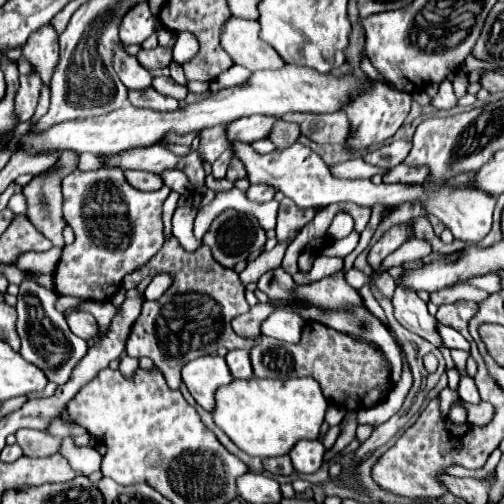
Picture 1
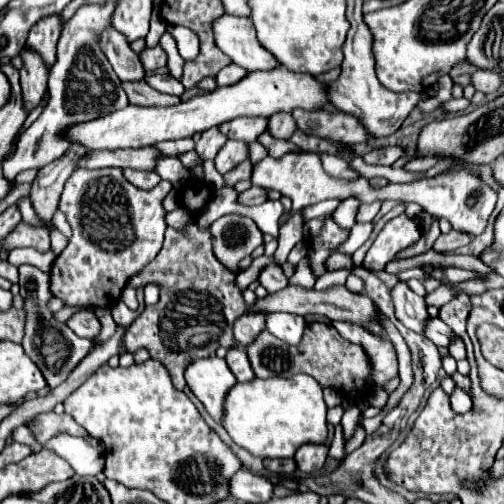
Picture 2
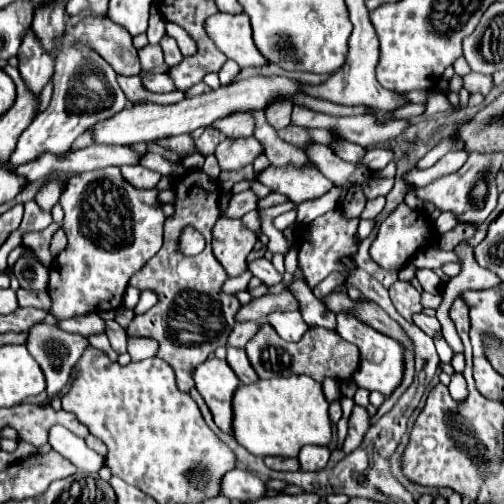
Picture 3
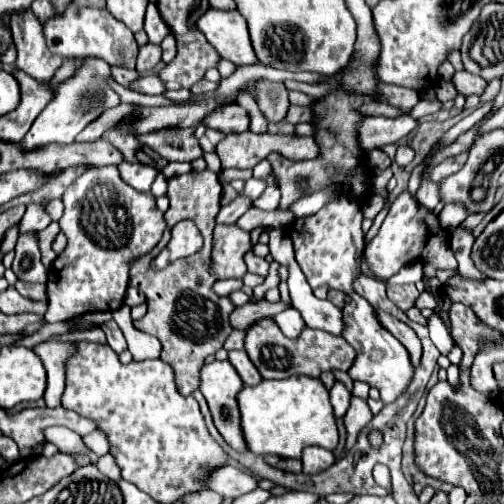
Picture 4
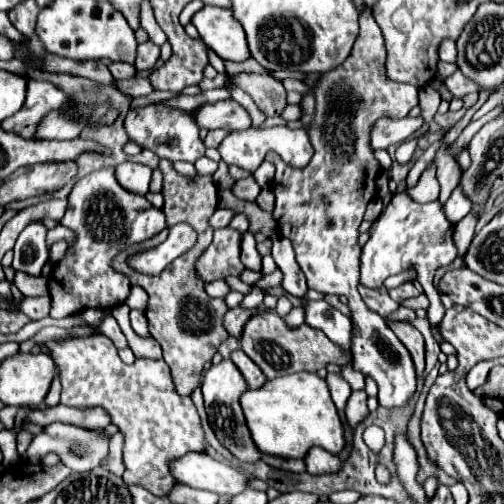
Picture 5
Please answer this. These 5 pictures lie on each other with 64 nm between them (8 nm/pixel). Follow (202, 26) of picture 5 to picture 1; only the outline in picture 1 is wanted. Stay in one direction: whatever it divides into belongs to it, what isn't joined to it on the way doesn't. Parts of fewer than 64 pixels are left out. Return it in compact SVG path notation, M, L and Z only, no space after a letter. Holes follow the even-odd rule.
M230 18L222 28L222 46L234 60L252 72L286 66L280 54L260 40L260 24L244 18Z

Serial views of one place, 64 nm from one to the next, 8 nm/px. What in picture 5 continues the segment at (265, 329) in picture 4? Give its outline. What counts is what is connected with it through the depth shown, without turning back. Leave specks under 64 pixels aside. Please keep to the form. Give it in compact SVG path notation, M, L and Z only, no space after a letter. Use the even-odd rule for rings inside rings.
M260 312L254 318L250 318L240 336L240 344L242 350L252 358L252 362L258 364L266 378L280 378L294 372L318 372L328 364L344 366L350 360L350 354L342 348L336 348L336 344L332 344L332 340L328 340L324 332L310 328L308 324L290 330L276 312Z

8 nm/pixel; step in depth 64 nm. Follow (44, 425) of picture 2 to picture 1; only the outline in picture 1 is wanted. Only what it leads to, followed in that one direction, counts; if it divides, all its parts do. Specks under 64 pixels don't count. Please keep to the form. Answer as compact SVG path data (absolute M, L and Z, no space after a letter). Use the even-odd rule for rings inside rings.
M60 418L60 420L52 422L52 426L48 428L48 432L50 432L52 436L64 438L64 436L81 436L86 434L87 430L85 428L80 428L80 426L68 426L68 424Z

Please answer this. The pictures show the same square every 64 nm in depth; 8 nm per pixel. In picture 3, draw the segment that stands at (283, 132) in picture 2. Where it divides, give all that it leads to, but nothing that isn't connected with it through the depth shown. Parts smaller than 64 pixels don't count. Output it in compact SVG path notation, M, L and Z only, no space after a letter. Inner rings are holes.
M276 100L274 104L270 104L266 110L266 120L274 130L282 130L286 126L290 126L290 112L292 112L292 104L290 102L282 102Z

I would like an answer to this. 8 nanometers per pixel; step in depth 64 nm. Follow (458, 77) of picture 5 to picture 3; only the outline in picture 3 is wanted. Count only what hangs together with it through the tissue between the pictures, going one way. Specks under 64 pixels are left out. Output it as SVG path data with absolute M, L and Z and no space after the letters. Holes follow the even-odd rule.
M470 72L468 76L464 76L464 88L470 92L482 92L486 96L494 88L494 82L492 82L492 76Z

